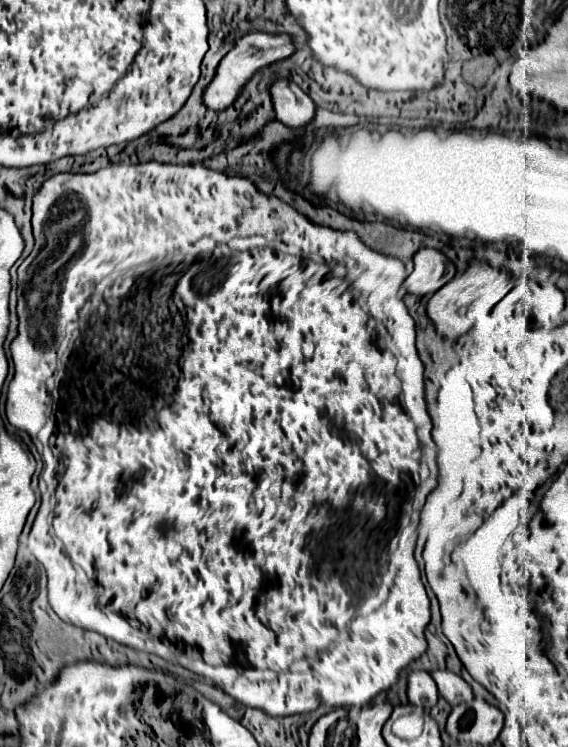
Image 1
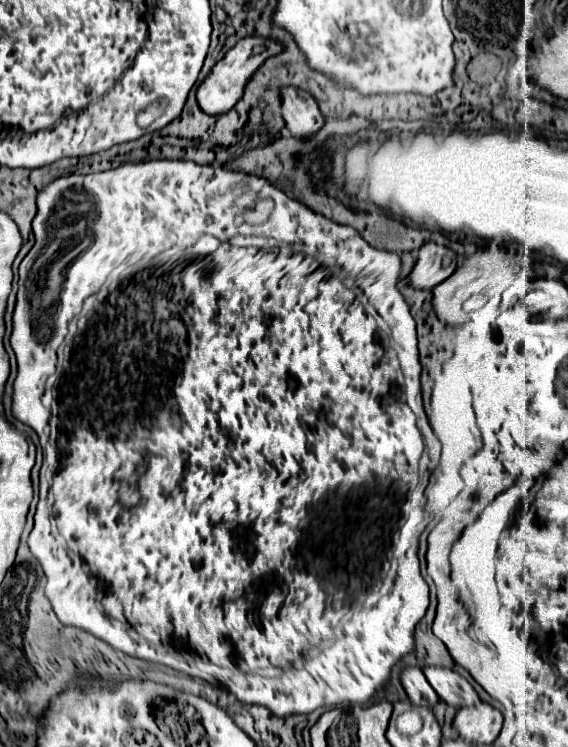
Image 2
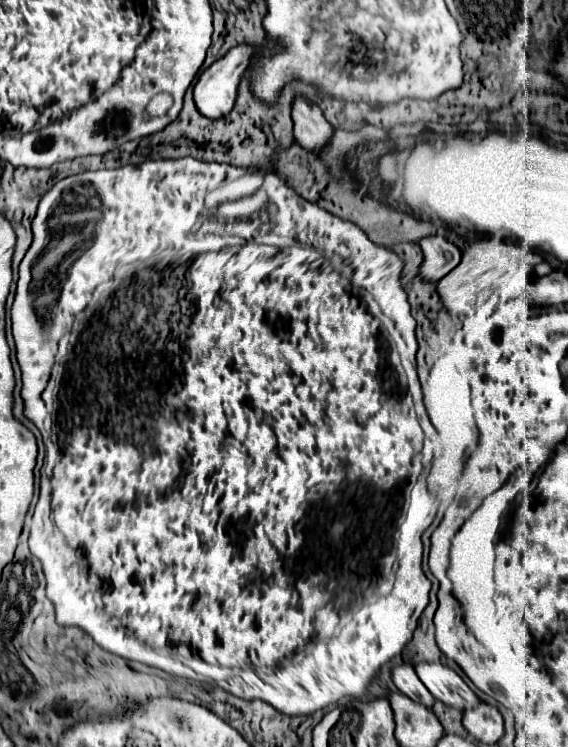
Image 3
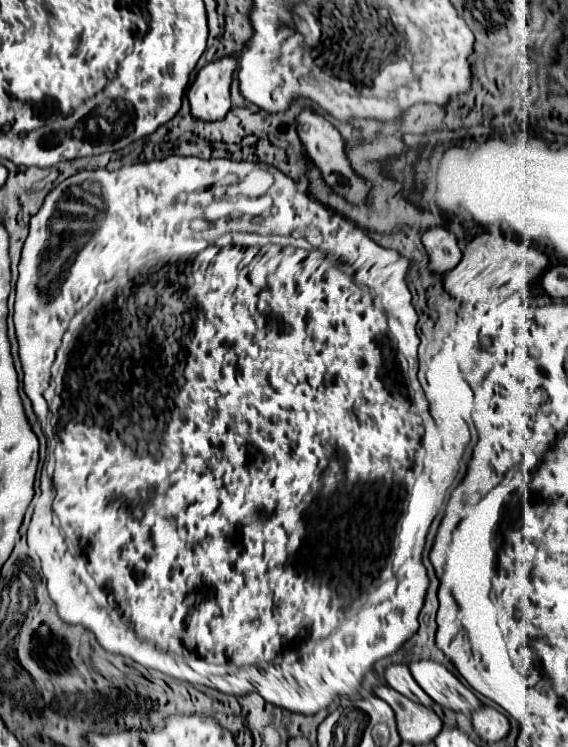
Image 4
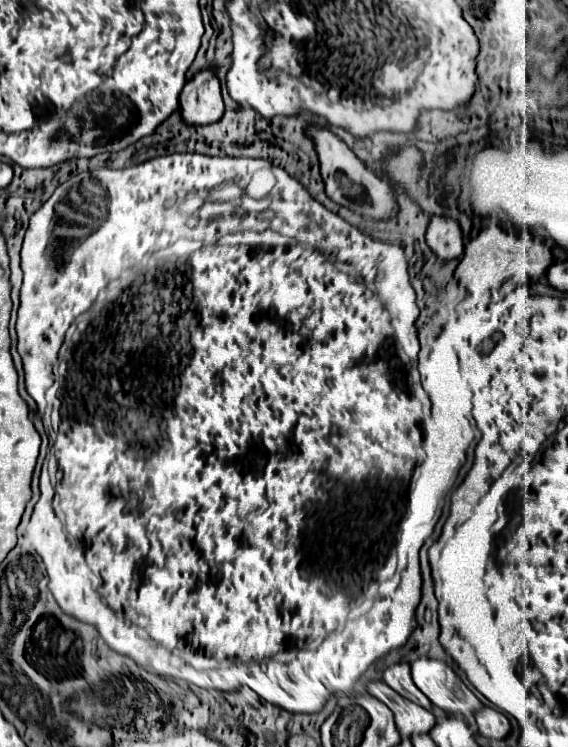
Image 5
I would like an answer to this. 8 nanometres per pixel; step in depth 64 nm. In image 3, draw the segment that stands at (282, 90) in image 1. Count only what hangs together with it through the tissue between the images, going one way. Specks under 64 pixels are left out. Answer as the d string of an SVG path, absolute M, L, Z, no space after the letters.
M296 96L292 102L292 122L294 140L310 152L324 148L326 140L332 136L332 124L324 118L318 104L304 96Z

